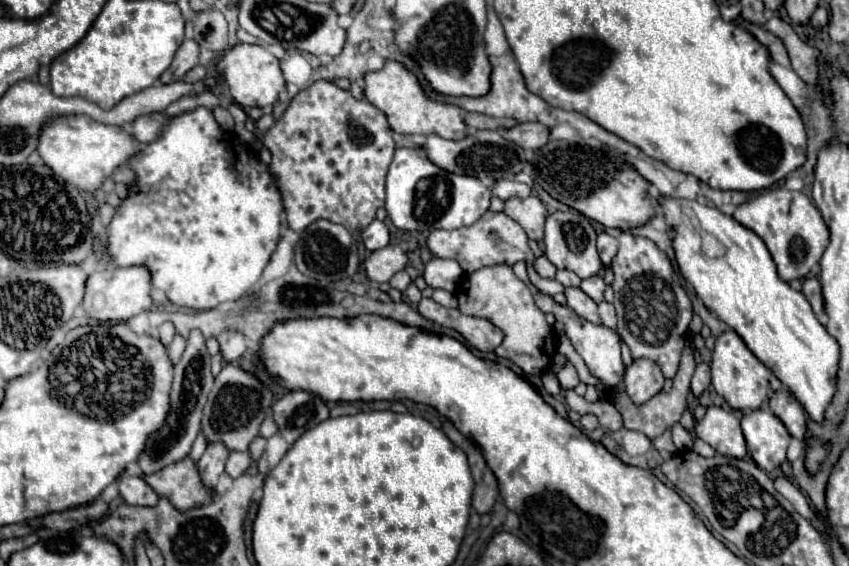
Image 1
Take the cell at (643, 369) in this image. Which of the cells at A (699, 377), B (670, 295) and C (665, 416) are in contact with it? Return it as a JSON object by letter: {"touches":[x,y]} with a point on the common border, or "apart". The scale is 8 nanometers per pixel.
{"A":"apart","B":{"touches":[655,363]},"C":{"touches":[638,403]}}

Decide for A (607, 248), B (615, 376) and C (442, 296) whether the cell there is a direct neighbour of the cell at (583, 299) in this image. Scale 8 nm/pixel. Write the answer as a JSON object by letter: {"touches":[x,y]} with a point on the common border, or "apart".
{"A":"apart","B":{"touches":[581,316]},"C":"apart"}

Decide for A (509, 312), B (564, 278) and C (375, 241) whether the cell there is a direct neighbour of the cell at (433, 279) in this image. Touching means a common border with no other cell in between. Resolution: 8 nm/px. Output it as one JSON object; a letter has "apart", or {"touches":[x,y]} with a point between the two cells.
{"A":{"touches":[459,282]},"B":"apart","C":"apart"}

